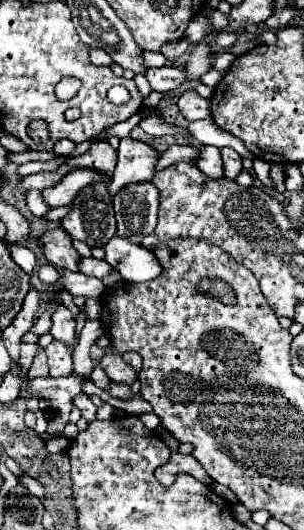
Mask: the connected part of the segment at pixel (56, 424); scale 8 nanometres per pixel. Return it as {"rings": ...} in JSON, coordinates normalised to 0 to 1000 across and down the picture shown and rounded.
{"rings":[[[250,704],[224,711],[151,711],[151,715],[99,715],[79,730],[79,749],[132,749],[158,757],[164,772],[178,775],[178,787],[158,798],[164,821],[197,821],[211,809],[211,798],[224,794],[224,775],[237,772],[243,749],[270,742],[270,726],[296,719],[283,711],[263,711]]]}

